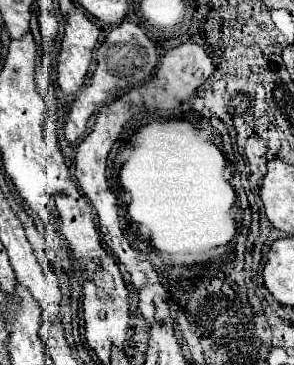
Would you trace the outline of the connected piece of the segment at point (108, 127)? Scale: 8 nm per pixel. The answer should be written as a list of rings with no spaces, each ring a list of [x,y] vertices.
[[[186,42],[180,44],[172,50],[168,50],[158,66],[156,76],[142,84],[136,86],[134,90],[130,90],[126,96],[122,96],[120,100],[106,104],[98,110],[98,118],[96,118],[96,126],[94,130],[80,142],[78,152],[76,152],[76,164],[74,164],[74,176],[82,188],[82,192],[88,196],[88,200],[92,202],[92,206],[96,208],[98,214],[98,226],[100,226],[100,234],[106,242],[106,246],[114,252],[114,256],[120,260],[120,264],[124,264],[124,268],[128,270],[134,288],[138,290],[140,296],[140,312],[146,318],[146,322],[154,322],[154,296],[164,296],[168,300],[168,292],[166,288],[160,284],[156,270],[152,268],[150,260],[138,260],[138,252],[130,246],[130,242],[126,240],[126,236],[122,234],[120,228],[120,218],[118,218],[118,208],[116,208],[116,198],[108,188],[108,180],[106,180],[106,164],[108,164],[108,154],[114,146],[114,142],[118,140],[124,124],[134,118],[140,110],[174,110],[178,108],[184,100],[192,98],[198,88],[212,76],[214,72],[214,64],[212,58],[204,52],[202,46],[194,44],[194,42]]]

